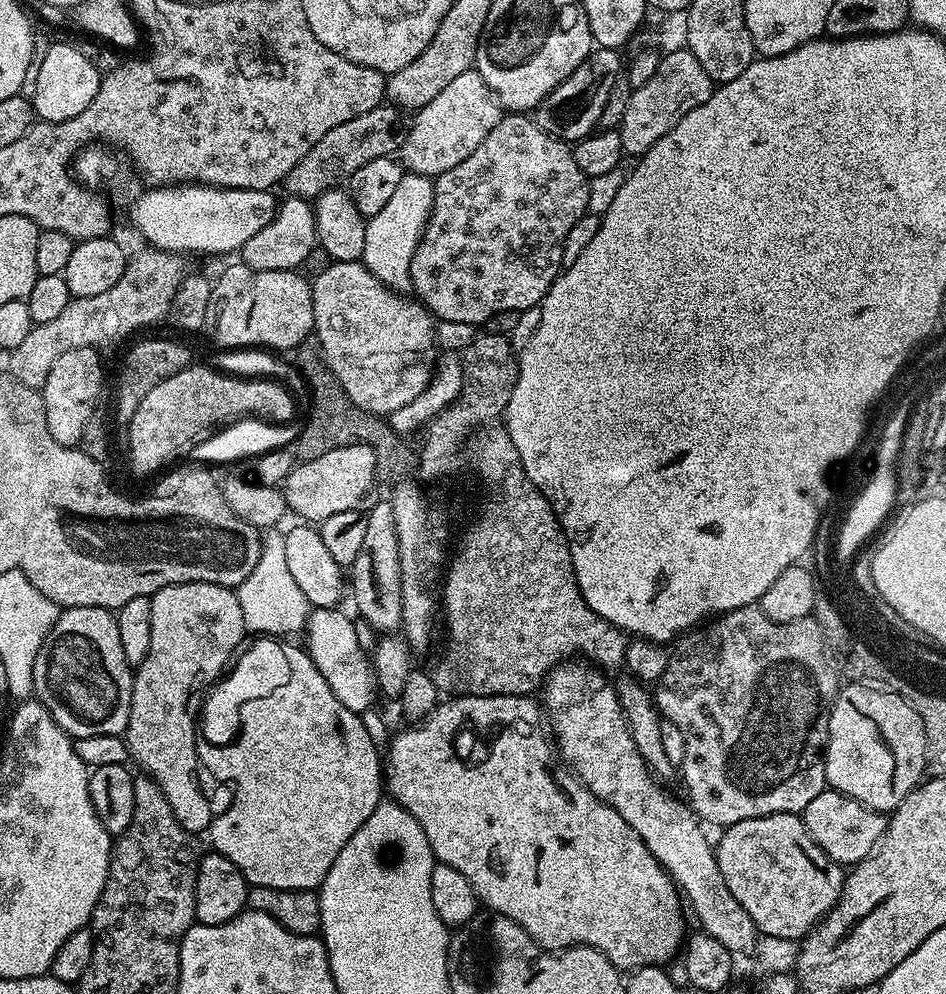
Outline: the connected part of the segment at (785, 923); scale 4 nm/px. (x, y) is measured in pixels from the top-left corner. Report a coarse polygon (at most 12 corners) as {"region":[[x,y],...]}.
{"region":[[797,813],[729,824],[722,878],[757,933],[799,942],[845,869]]}

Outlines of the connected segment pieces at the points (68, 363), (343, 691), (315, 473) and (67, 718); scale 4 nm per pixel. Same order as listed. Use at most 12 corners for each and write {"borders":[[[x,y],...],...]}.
{"borders":[[[95,348],[66,350],[42,389],[46,426],[77,447],[104,388]],[[309,611],[306,651],[346,710],[378,699],[351,618]],[[342,446],[297,463],[287,511],[319,522],[378,499],[376,452]],[[65,608],[34,696],[73,738],[127,733],[133,665],[107,608]]]}

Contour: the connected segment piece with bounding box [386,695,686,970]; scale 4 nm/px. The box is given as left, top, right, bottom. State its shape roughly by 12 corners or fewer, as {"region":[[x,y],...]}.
{"region":[[526,696],[391,737],[433,857],[545,950],[664,966],[682,896]]}

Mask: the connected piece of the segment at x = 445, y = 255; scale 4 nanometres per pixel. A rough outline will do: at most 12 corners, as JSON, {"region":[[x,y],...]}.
{"region":[[501,115],[435,177],[437,321],[535,309],[588,212],[572,148]]}

